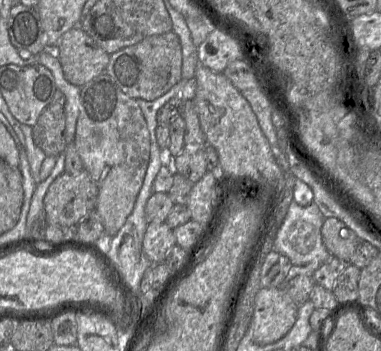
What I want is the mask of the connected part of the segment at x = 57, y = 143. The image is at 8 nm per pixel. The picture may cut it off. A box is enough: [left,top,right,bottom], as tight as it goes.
[32,107,67,157]

